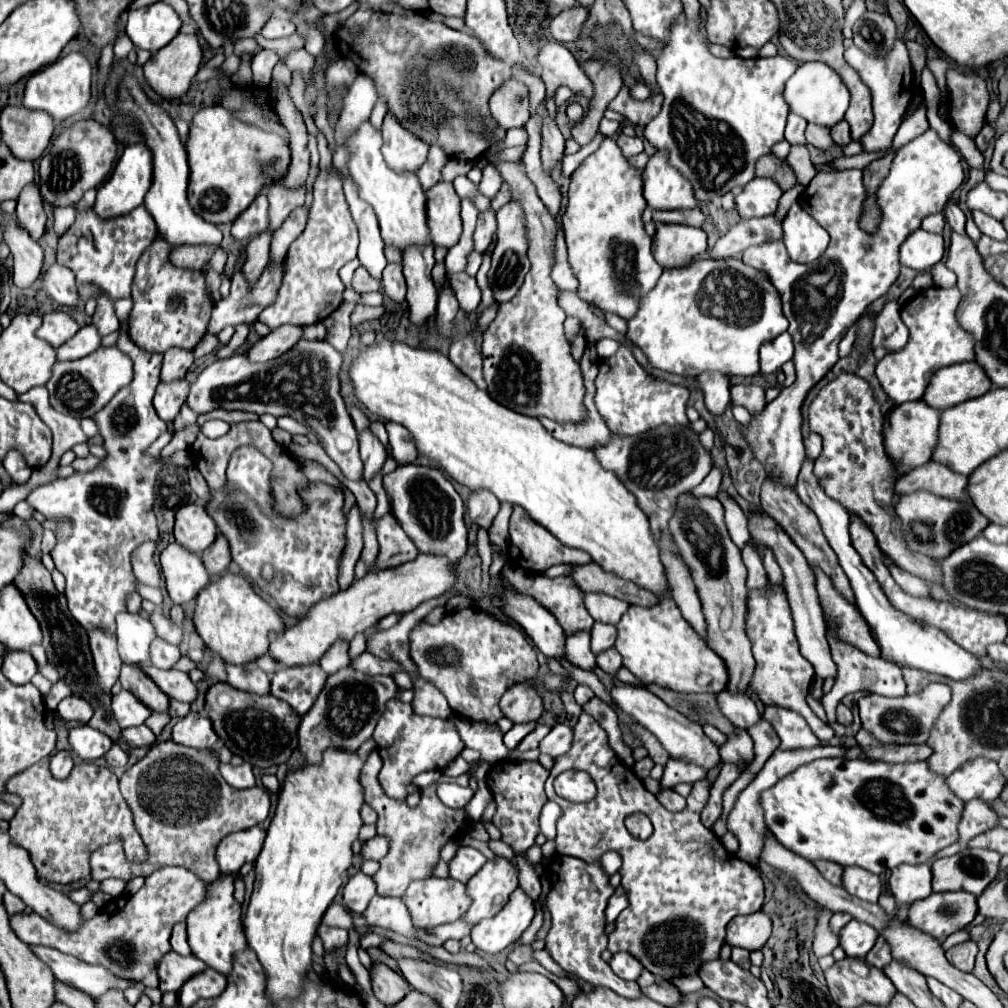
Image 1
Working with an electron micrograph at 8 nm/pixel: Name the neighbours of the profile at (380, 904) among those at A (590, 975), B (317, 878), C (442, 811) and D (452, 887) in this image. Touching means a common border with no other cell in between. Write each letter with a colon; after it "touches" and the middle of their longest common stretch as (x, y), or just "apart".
A: apart
B: apart
C: touches (389, 896)
D: touches (409, 912)

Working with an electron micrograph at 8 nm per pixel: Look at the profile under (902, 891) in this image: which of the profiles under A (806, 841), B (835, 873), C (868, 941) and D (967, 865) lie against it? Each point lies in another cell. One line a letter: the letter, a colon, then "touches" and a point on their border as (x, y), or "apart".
A: touches (910, 863)
B: apart
C: apart
D: touches (931, 878)

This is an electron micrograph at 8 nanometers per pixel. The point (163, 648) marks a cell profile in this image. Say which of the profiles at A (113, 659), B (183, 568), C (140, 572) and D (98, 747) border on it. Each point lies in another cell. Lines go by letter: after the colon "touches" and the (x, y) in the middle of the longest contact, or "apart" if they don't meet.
A: apart
B: apart
C: apart
D: apart

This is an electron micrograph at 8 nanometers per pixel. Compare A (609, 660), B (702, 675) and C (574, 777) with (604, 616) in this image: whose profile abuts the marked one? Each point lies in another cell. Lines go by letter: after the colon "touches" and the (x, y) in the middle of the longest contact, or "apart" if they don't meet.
A: apart
B: touches (623, 614)
C: apart

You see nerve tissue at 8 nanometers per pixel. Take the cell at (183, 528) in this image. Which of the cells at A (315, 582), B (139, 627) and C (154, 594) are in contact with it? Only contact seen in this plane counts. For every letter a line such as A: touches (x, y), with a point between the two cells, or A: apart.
A: touches (213, 519)
B: apart
C: apart

